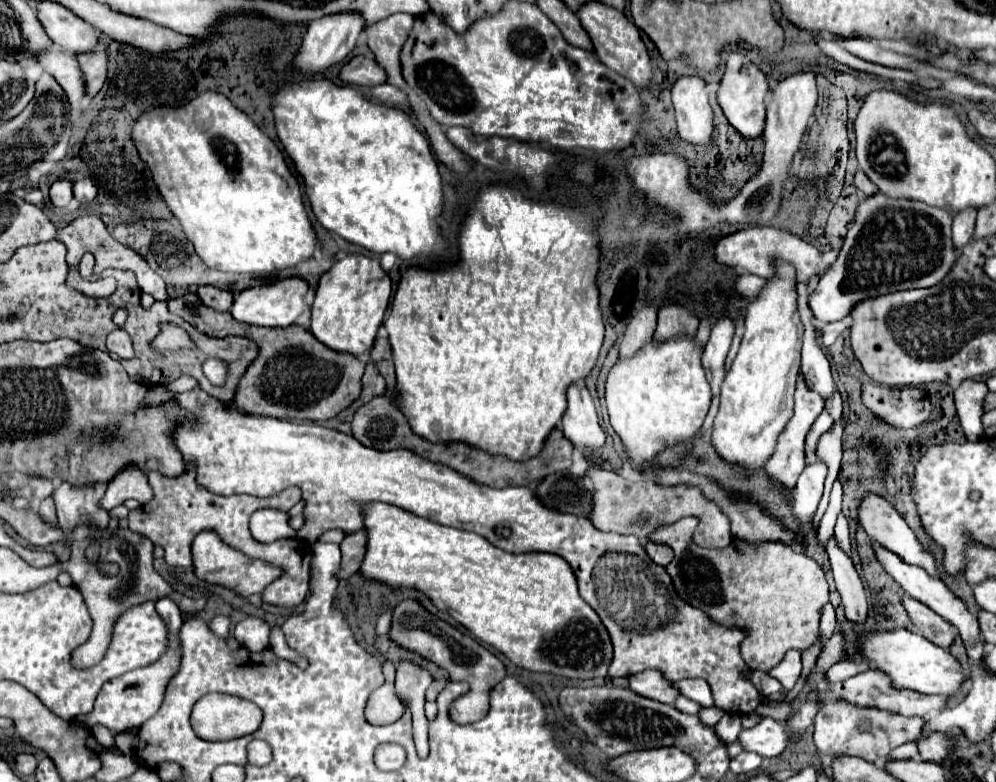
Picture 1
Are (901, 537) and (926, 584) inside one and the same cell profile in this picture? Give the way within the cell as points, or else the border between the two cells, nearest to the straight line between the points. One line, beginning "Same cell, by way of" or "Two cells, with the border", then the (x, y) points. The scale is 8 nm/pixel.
Two cells, with the border (874, 542), (897, 553), (906, 563), (918, 565), (918, 567), (925, 569), (930, 575), (941, 578)

